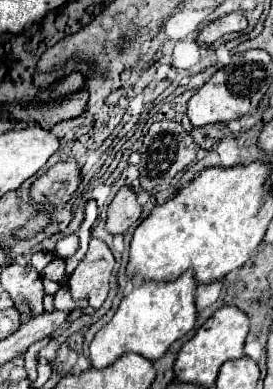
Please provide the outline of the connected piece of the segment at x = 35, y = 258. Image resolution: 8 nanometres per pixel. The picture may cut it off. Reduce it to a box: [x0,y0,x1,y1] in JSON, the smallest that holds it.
[30,251,54,273]

